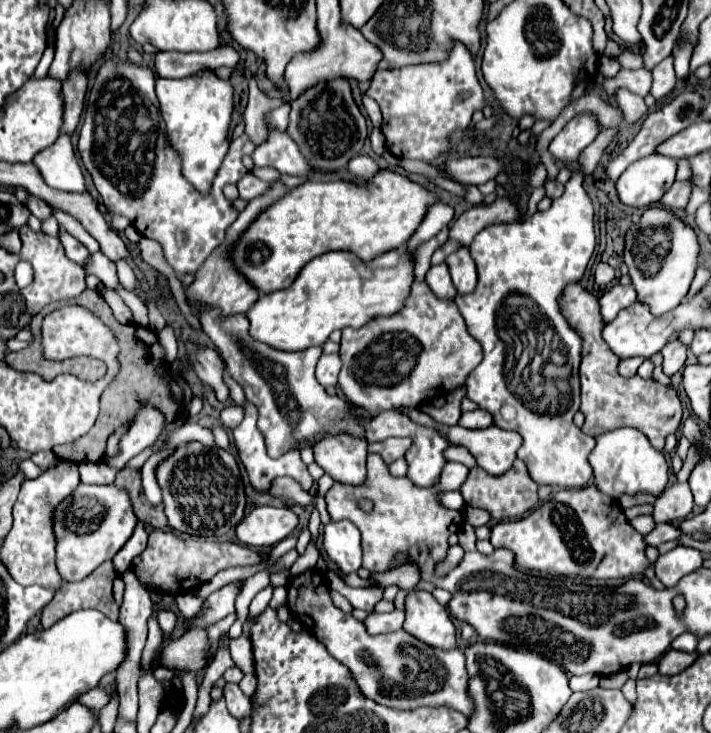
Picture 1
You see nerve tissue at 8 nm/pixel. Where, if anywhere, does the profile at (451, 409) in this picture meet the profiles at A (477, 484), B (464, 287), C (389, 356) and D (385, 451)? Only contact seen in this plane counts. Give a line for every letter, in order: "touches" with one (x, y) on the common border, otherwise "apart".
A: apart
B: apart
C: touches (455, 388)
D: apart

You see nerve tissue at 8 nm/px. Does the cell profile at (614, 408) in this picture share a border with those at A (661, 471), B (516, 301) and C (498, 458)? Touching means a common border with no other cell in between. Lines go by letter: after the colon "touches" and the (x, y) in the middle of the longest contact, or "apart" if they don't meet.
A: touches (635, 429)
B: touches (580, 336)
C: apart

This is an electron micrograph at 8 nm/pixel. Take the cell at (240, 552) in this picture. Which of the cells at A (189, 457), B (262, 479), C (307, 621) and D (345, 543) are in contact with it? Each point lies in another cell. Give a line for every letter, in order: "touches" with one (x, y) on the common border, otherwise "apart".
A: touches (192, 535)
B: apart
C: apart
D: apart

